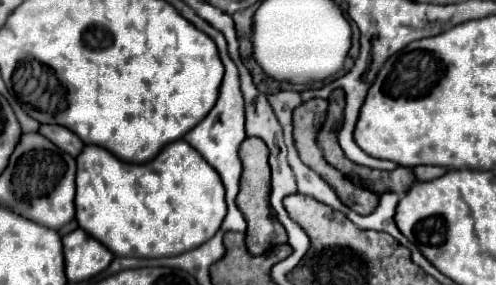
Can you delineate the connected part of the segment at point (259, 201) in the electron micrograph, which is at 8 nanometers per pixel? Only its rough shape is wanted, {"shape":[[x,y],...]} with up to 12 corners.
{"shape":[[240,145],[236,205],[252,255],[286,243],[270,203],[268,147]]}

